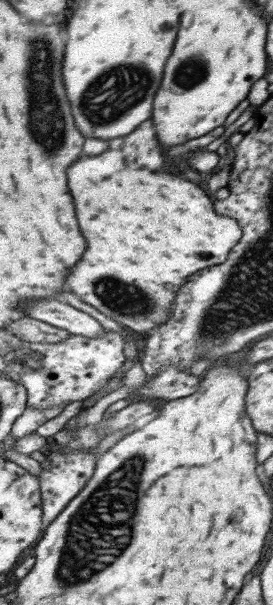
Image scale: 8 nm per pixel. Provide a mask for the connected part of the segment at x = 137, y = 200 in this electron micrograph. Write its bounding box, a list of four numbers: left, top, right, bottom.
[64,152,242,334]

